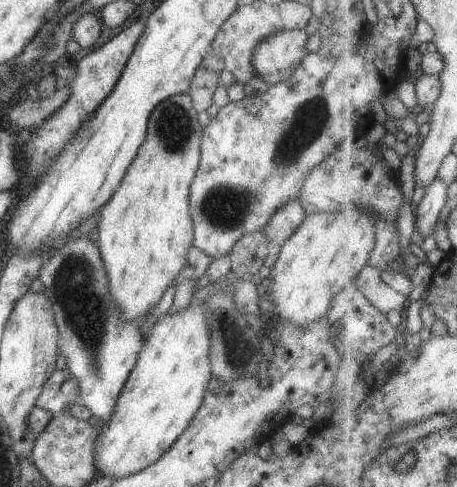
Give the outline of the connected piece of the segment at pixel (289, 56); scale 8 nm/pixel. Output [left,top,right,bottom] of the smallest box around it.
[251,29,317,75]

